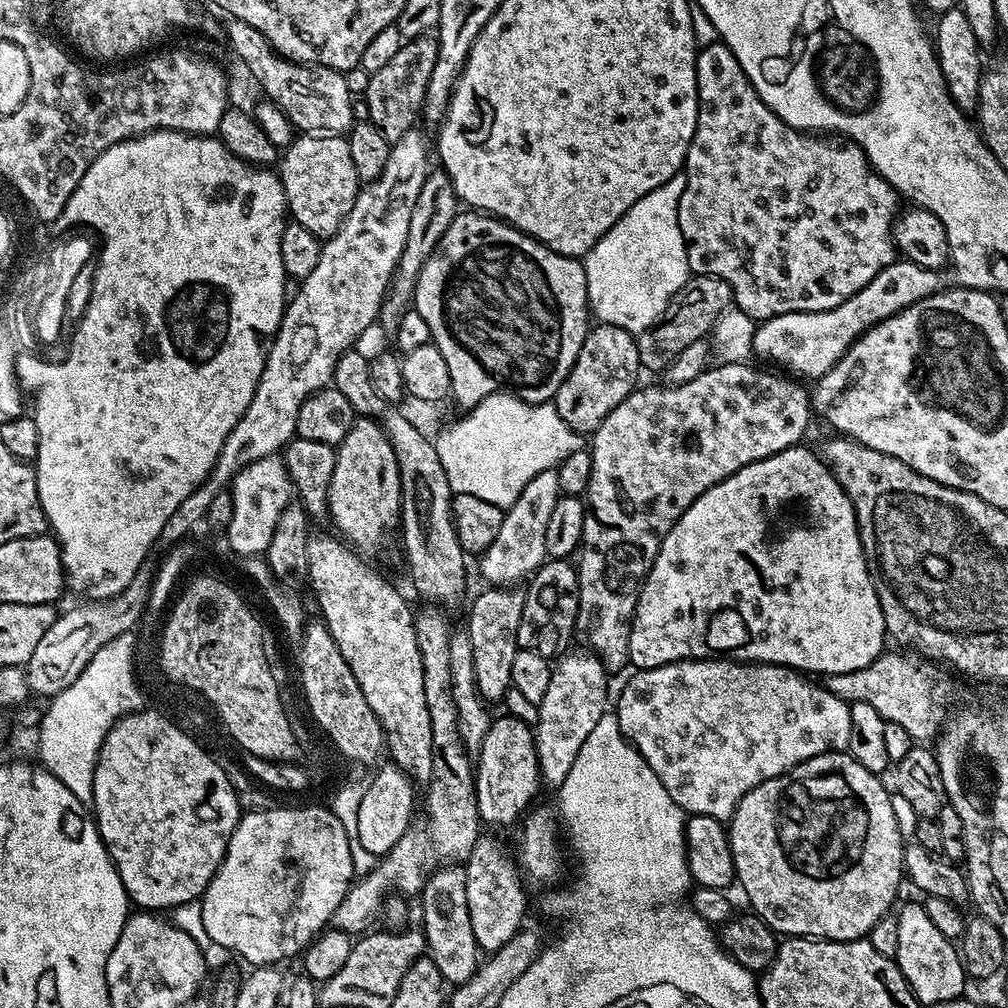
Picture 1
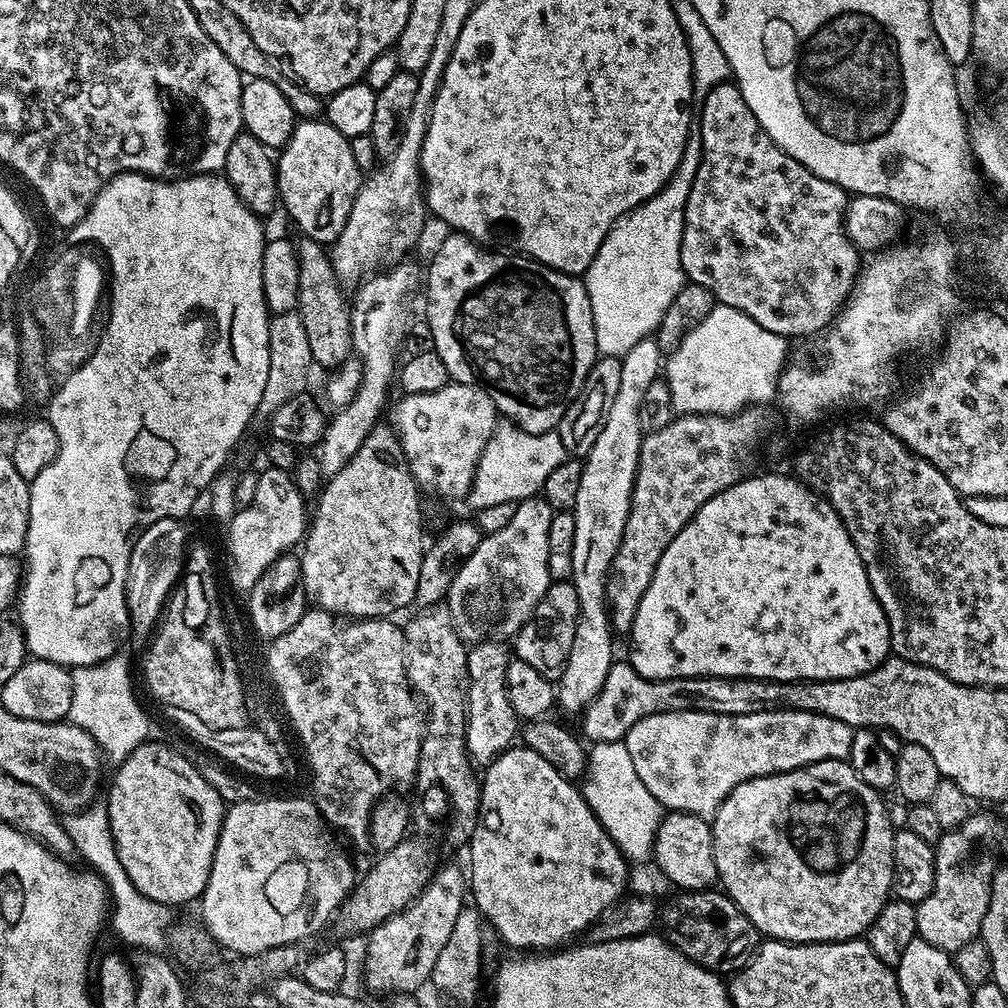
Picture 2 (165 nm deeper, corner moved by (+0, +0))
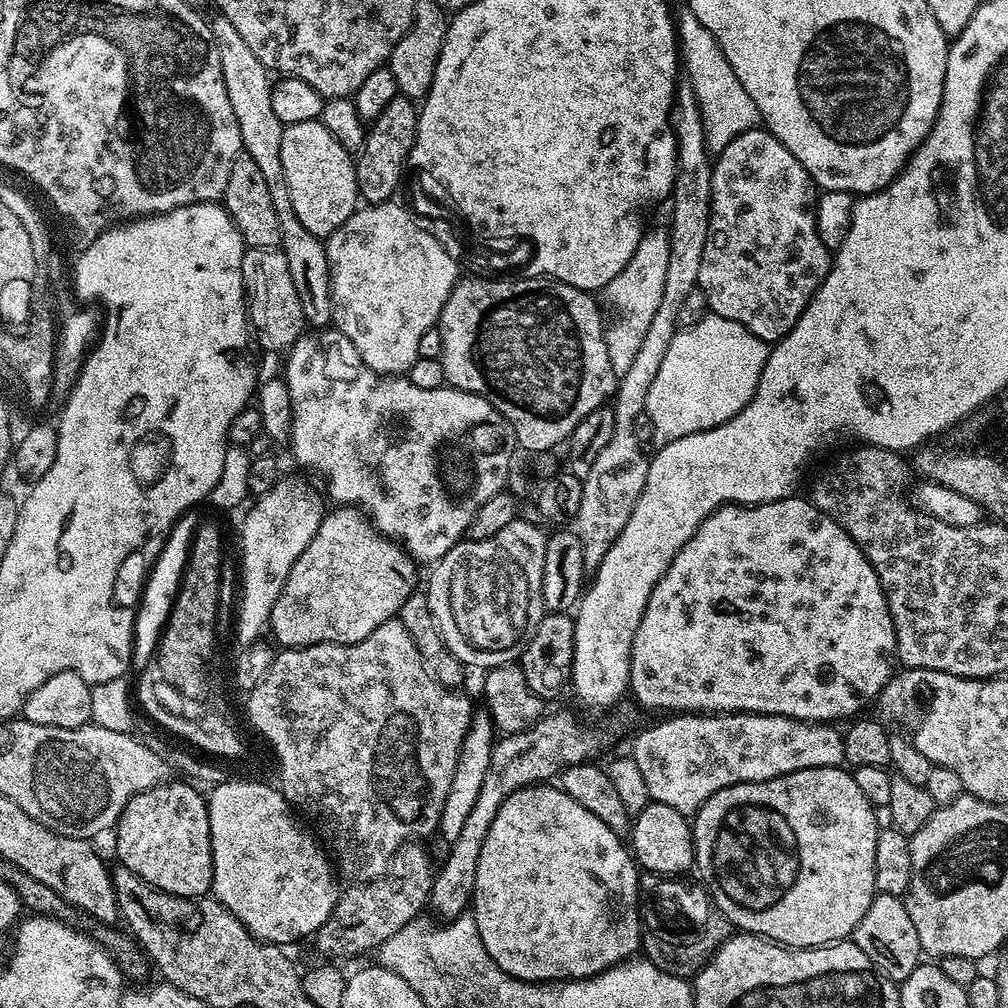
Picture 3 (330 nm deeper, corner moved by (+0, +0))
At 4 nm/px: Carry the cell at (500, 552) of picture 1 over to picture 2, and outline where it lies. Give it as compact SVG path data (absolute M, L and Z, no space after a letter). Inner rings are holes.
M543 498L519 501L510 526L487 533L478 550L461 564L446 597L456 632L469 645L486 640L504 642L515 637L532 617L542 594L553 583L548 569L546 538L550 534L553 508Z

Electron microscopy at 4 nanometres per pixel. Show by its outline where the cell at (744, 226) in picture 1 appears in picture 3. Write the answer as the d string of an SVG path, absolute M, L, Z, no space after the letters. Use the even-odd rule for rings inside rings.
M757 126L738 134L730 141L723 150L715 157L712 166L712 209L708 219L708 233L706 234L706 246L702 250L702 270L698 270L698 288L706 294L710 312L714 315L720 315L722 318L737 320L742 326L748 328L758 338L767 342L781 340L783 336L798 322L798 318L804 312L812 300L812 296L820 288L821 282L828 276L828 270L832 267L833 257L822 238L819 237L818 226L816 225L816 204L817 193L812 193L814 181L808 175L807 170L782 146L782 142L777 136L763 127Z

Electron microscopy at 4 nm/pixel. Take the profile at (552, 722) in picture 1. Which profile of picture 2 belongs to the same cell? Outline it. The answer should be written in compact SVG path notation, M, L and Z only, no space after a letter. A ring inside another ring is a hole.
M655 338L638 342L620 361L622 382L618 394L604 419L594 446L583 457L582 483L578 486L578 502L570 510L574 518L574 554L570 582L578 590L578 626L574 630L574 643L570 645L570 658L566 658L564 669L555 681L556 704L564 712L583 713L584 707L602 690L614 662L612 639L614 633L610 623L606 582L614 554L626 528L630 512L634 478L638 470L640 444L645 434L638 426L638 406L646 386L658 379L662 372L662 350Z

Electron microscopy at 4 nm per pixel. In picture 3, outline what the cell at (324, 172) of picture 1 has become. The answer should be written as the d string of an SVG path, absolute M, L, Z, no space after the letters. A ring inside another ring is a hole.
M319 119L298 121L285 127L282 170L286 170L286 186L290 186L294 214L298 214L298 222L302 222L310 234L327 238L340 229L346 218L356 213L358 193L353 153L347 152Z

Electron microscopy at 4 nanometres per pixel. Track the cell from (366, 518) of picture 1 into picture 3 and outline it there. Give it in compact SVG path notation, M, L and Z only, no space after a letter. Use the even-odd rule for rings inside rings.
M340 506L332 511L320 521L314 538L294 562L268 616L267 627L272 628L271 639L281 649L305 648L307 644L326 642L362 642L362 638L366 638L366 634L374 634L382 622L393 619L399 613L402 602L406 602L406 598L417 591L417 561L401 545L381 536L372 527L368 517L355 506Z

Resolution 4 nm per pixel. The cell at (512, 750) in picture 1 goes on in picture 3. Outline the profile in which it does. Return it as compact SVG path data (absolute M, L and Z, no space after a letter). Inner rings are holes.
M548 782L529 784L527 788L520 788L514 794L510 794L506 798L506 802L502 802L502 806L498 810L494 822L490 822L490 834L486 834L486 842L482 842L482 854L478 854L478 874L474 878L474 890L472 891L470 911L476 920L478 934L482 938L482 946L486 946L486 954L490 954L490 958L494 958L494 962L504 973L519 980L535 980L537 982L543 982L545 980L585 980L588 976L596 976L599 972L604 972L616 964L621 964L624 960L633 959L642 948L642 908L640 905L642 891L640 892L640 880L636 877L638 865L631 851L626 847L625 841L621 837L616 836L614 830L610 830L610 826L606 826L606 822L602 822L602 818L590 814L590 810L586 810L586 806L578 806L578 802L574 802L574 798L570 798L570 794L566 794L563 788L559 786L553 786L551 788L552 786Z

